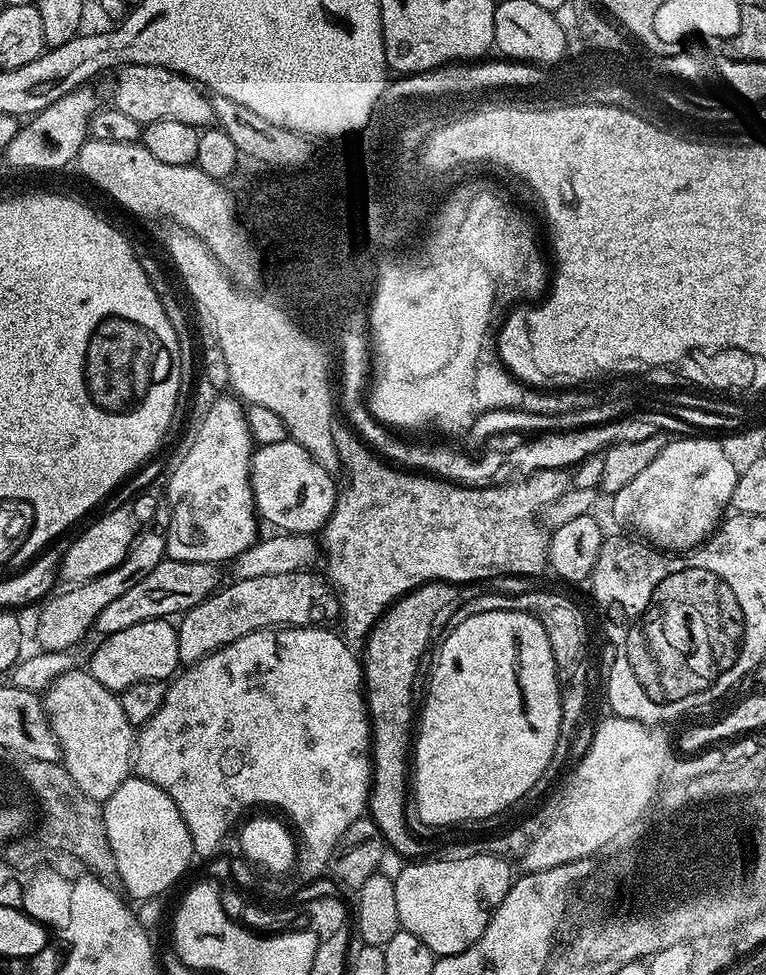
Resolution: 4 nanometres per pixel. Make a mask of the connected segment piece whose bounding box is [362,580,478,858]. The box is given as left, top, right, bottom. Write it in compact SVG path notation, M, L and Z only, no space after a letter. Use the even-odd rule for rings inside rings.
M436 580L407 592L381 614L366 637L368 645L362 652L362 687L370 721L370 759L372 787L368 790L367 815L378 826L385 845L404 858L424 858L428 848L410 827L410 745L414 740L412 687L416 684L416 660L424 656L436 623L453 606L478 594L472 586L447 584Z

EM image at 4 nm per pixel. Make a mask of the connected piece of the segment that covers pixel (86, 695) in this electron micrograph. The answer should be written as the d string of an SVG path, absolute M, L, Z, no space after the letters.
M71 670L57 677L43 693L44 708L50 717L56 739L60 741L60 755L64 769L74 778L78 790L91 800L105 801L118 790L123 780L127 780L134 768L134 726L122 710L120 697L111 692L102 682L98 682L87 670Z

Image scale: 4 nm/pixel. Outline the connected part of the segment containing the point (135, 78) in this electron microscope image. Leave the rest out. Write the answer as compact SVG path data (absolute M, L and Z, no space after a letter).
M141 64L123 65L115 76L111 107L122 110L122 114L129 115L142 126L155 120L174 120L186 122L186 126L194 126L200 130L213 123L211 99L187 76L179 76L177 72L171 72L162 66Z

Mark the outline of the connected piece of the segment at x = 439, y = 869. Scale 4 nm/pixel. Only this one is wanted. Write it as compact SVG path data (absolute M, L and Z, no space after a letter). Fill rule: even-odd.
M478 854L474 858L462 858L458 862L442 862L435 858L424 858L419 862L408 862L400 873L395 873L394 899L398 902L398 918L403 931L422 938L426 946L438 958L458 954L466 950L486 930L492 910L500 905L510 890L514 871L503 856Z

